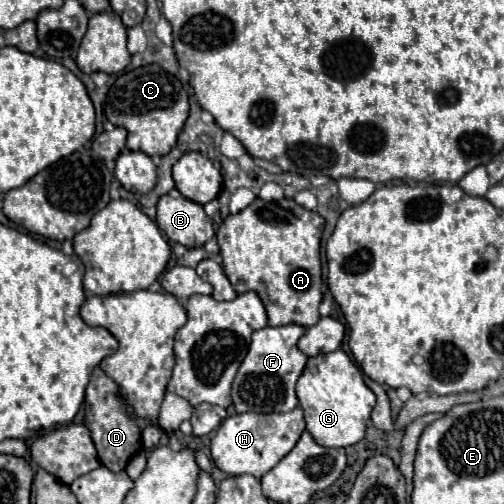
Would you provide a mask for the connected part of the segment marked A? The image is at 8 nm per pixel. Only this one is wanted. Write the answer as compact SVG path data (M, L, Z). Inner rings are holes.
M256 198L248 208L238 214L230 214L216 232L222 256L222 268L232 282L232 288L242 294L254 290L266 306L268 324L284 326L284 324L300 324L314 326L320 320L318 306L322 302L322 264L320 264L320 238L322 238L324 218L296 204L292 198L282 198L274 202L264 202Z

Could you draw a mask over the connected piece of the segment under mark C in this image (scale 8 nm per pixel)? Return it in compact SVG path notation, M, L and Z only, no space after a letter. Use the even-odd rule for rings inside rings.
M158 64L140 66L136 70L120 74L110 86L104 104L106 118L114 126L122 126L128 130L126 148L144 152L148 156L164 156L174 148L188 112L188 94L182 88L180 80Z

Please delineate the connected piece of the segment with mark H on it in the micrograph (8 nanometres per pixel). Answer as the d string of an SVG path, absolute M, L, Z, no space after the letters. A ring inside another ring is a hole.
M294 408L290 412L272 412L272 414L256 414L244 412L228 416L216 430L216 436L210 442L214 464L226 474L252 474L254 478L262 478L270 468L274 468L298 442L304 432L304 412L302 408Z

